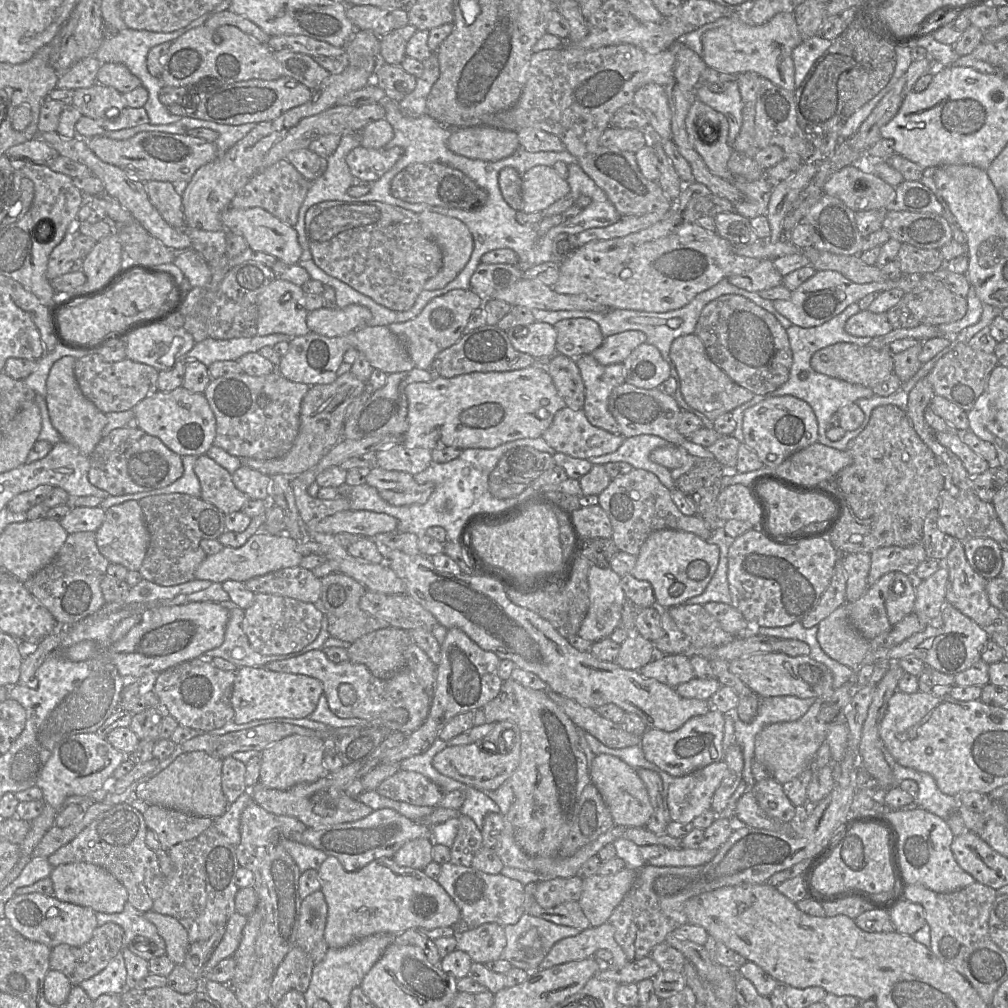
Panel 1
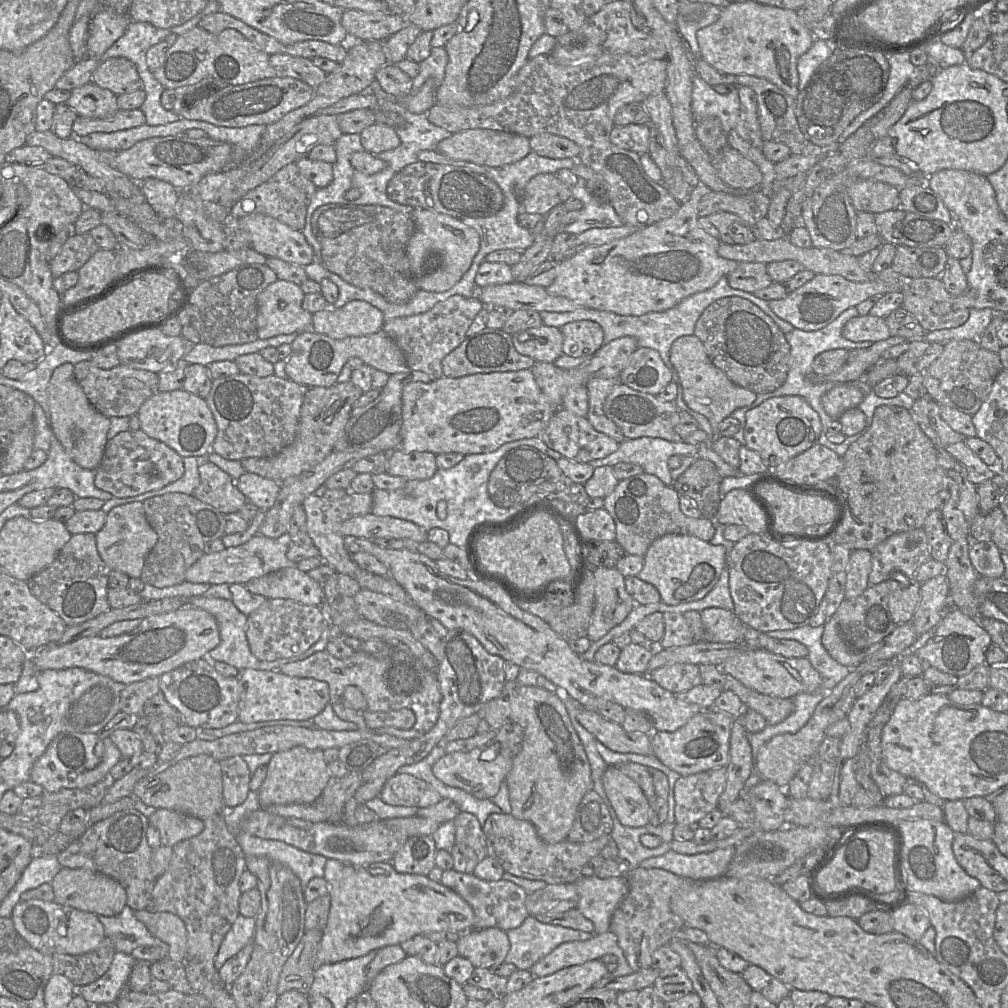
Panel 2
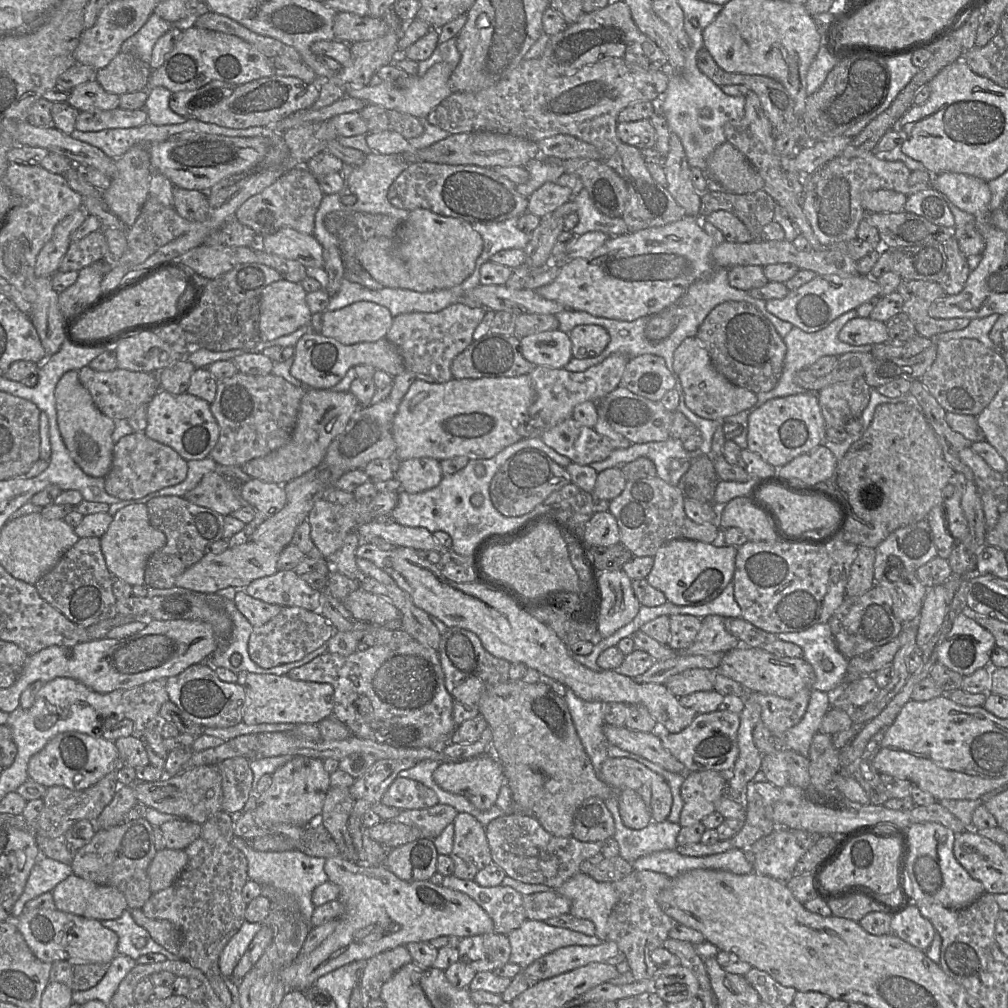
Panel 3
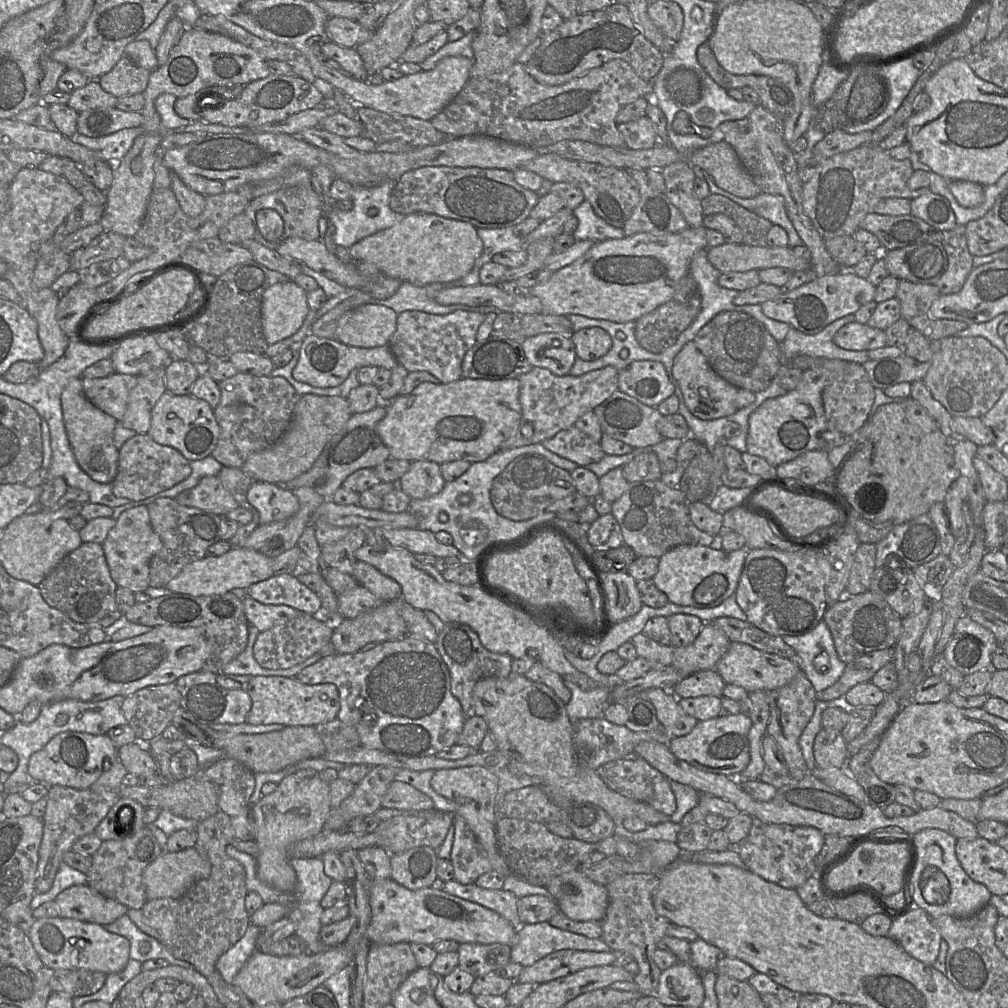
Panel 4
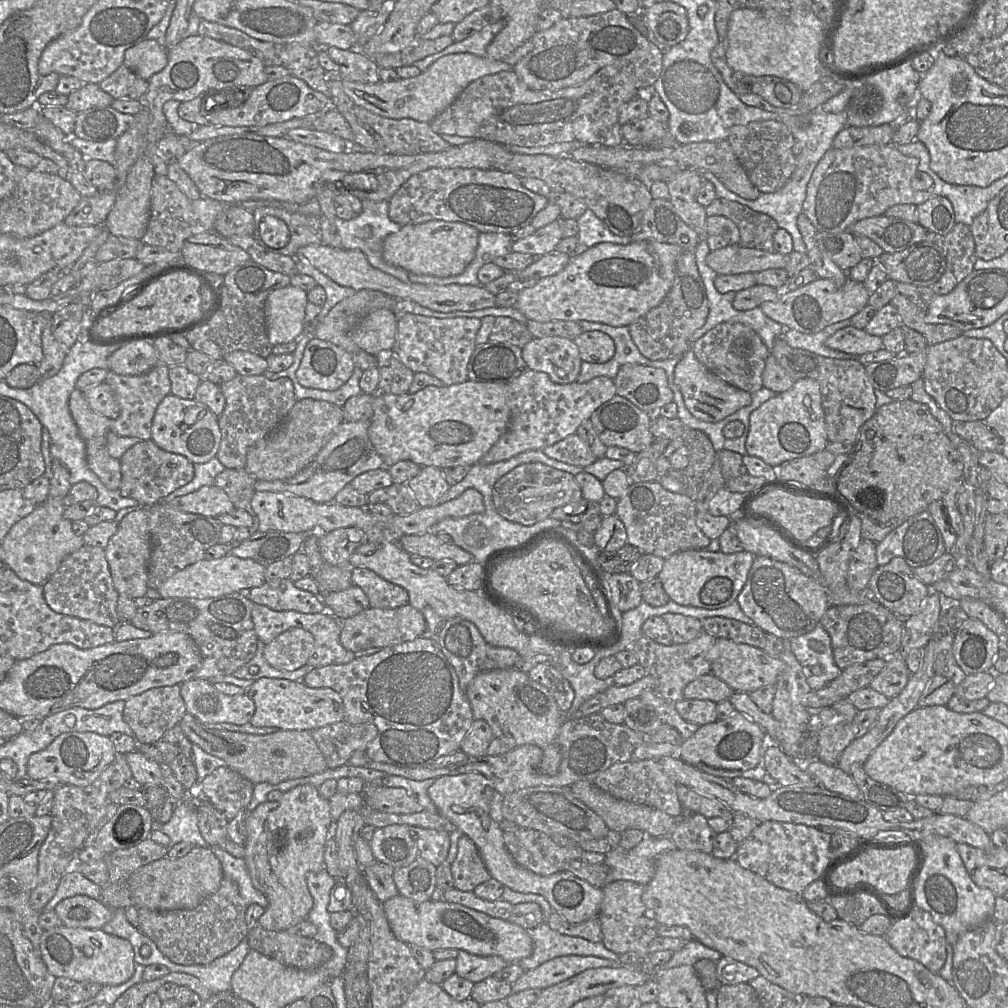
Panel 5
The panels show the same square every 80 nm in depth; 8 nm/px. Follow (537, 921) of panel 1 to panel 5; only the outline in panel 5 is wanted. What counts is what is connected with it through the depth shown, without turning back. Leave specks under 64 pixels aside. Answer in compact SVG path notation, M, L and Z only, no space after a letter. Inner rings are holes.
M547 922L527 930L533 941L533 951L519 962L524 970L534 969L548 960L567 955L596 956L619 963L619 955L607 949L603 942L590 942L561 934Z

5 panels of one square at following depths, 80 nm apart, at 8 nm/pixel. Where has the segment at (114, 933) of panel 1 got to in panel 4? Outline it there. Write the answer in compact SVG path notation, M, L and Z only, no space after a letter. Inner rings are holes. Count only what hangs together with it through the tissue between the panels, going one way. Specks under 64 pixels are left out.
M86 969L54 970L50 981L52 993L82 997L95 994L104 985L107 974Z

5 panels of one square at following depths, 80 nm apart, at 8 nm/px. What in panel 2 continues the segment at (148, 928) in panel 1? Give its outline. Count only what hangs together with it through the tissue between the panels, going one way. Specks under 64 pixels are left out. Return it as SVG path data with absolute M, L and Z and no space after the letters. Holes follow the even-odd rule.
M126 905L116 916L98 915L106 936L113 941L116 952L132 955L133 950L138 947L158 947L164 952L164 958L167 958L167 945L153 936L147 927L135 917L134 912Z

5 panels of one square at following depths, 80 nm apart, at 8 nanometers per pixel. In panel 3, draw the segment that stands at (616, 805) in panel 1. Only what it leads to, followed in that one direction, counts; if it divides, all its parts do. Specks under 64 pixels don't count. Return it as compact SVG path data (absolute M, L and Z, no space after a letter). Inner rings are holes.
M632 789L616 791L619 812L624 825L640 830L652 822L652 818L643 799Z

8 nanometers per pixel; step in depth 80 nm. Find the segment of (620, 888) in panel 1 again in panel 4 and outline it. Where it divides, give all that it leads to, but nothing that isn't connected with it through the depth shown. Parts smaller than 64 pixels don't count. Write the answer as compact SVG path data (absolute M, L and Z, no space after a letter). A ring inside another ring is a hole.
M573 870L554 877L545 887L557 902L560 912L571 920L602 921L608 906L605 885Z

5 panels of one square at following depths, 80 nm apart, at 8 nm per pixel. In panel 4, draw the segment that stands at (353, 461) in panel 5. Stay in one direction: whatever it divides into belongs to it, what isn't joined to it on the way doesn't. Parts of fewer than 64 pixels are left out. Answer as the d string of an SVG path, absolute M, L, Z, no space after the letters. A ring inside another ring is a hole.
M382 402L370 411L353 413L342 430L326 443L312 467L284 486L291 490L311 487L326 499L330 499L350 474L362 468L373 469L388 459L390 451L376 431L377 424L386 415L386 406L387 403Z

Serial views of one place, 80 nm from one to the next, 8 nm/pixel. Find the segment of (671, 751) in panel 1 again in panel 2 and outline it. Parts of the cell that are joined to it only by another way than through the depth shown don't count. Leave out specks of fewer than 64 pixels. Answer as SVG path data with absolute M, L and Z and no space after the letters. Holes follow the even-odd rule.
M715 709L703 710L674 732L654 731L651 733L652 754L659 761L686 776L717 767L726 767L729 761L731 728L734 717Z

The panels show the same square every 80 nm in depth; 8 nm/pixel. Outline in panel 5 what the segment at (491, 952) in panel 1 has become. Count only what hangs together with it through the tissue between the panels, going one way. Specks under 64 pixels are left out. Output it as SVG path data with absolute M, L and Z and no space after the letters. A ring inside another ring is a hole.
M459 950L456 973L474 984L480 982L508 965L500 956L478 956Z

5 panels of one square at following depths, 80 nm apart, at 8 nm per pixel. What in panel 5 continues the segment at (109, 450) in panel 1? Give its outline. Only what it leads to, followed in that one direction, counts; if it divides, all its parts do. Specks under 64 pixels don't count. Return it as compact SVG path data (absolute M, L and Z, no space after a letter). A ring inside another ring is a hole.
M152 439L140 440L127 449L119 459L121 481L119 493L137 500L140 505L159 503L159 499L189 483L194 476L194 464L185 456L166 451Z

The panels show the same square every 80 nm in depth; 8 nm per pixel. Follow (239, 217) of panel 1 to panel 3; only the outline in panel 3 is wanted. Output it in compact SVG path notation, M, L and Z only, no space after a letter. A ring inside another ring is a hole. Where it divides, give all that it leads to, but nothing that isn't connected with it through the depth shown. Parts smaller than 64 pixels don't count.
M283 227L267 236L255 235L252 248L294 260L306 268L323 268L323 247L313 235Z

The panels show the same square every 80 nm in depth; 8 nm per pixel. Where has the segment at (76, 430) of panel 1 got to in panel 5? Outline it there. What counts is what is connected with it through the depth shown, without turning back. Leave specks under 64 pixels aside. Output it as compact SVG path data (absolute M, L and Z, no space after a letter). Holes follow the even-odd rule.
M75 388L69 396L69 410L85 443L89 468L109 489L118 490L121 481L120 461L107 450L107 433L111 419L91 409L82 390Z

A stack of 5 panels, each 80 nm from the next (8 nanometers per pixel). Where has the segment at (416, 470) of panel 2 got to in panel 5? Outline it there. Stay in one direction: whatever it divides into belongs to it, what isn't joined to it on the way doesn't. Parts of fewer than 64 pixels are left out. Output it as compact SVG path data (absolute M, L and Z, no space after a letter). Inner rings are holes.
M423 466L406 486L411 491L420 508L439 505L439 499L448 491L442 470L435 466Z

